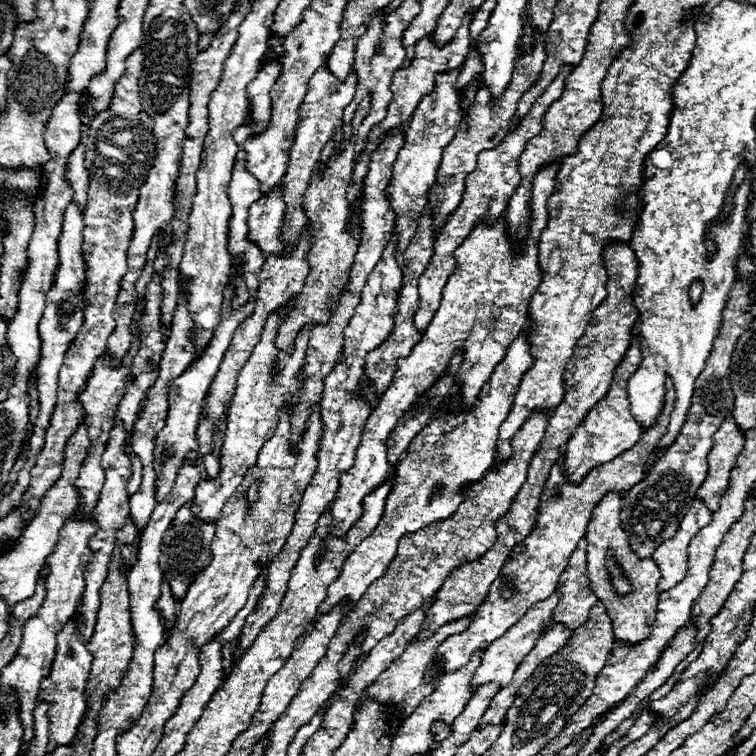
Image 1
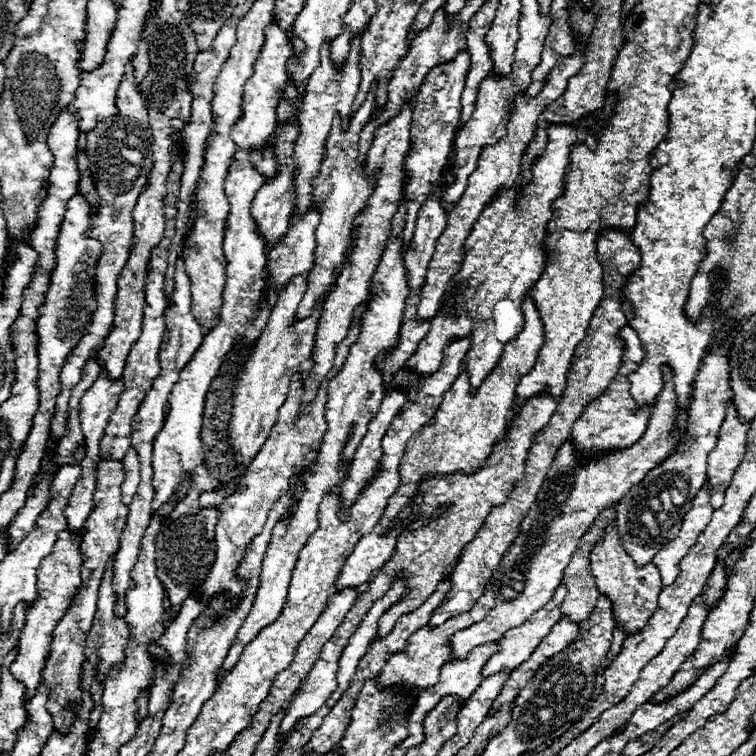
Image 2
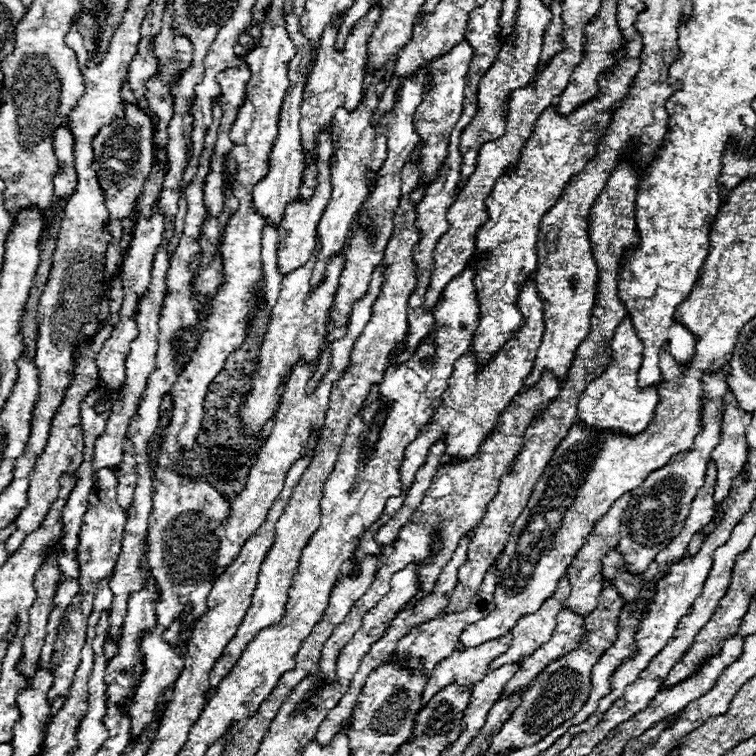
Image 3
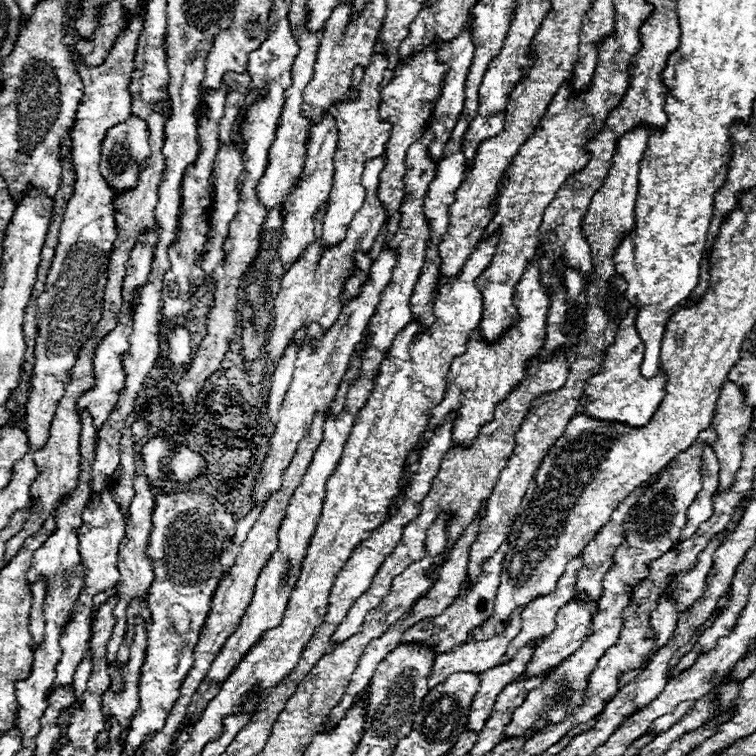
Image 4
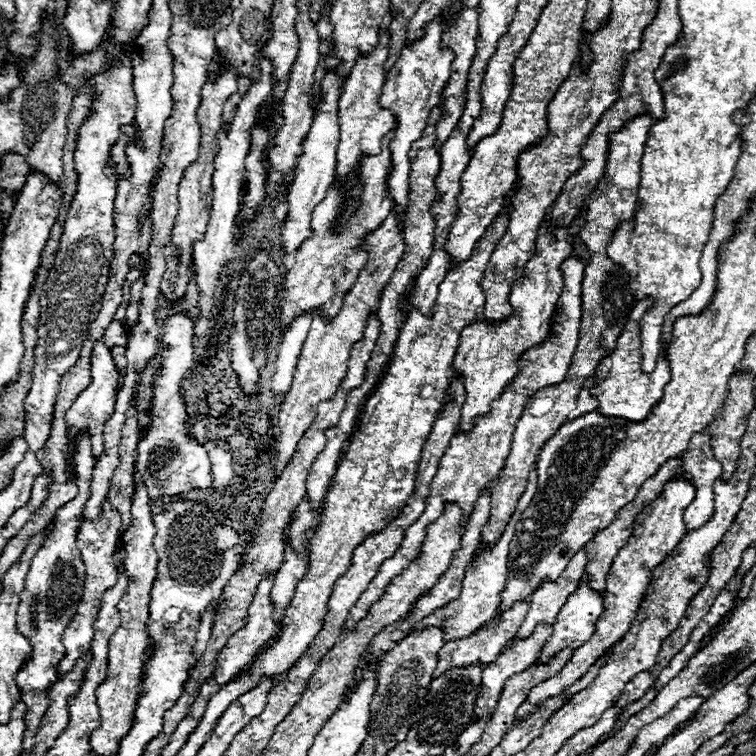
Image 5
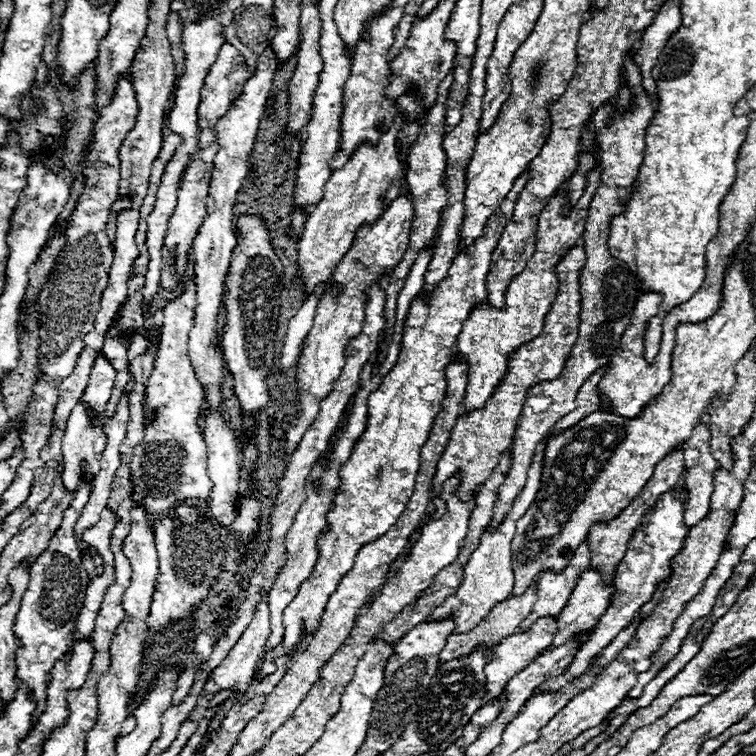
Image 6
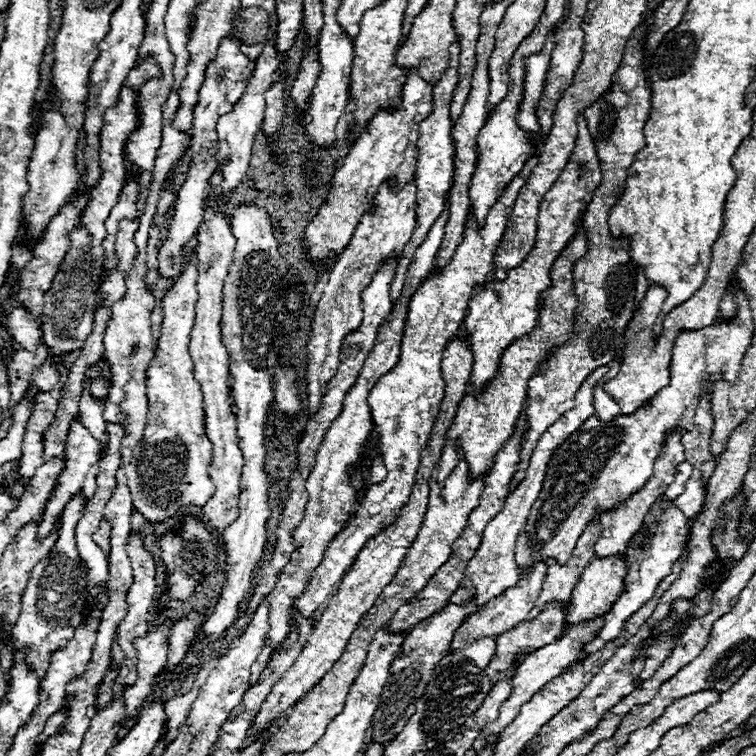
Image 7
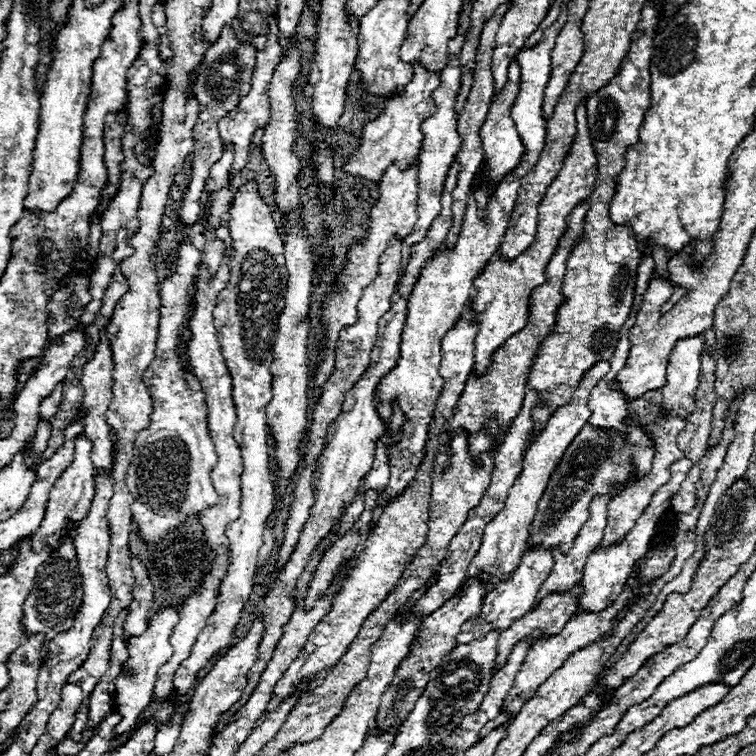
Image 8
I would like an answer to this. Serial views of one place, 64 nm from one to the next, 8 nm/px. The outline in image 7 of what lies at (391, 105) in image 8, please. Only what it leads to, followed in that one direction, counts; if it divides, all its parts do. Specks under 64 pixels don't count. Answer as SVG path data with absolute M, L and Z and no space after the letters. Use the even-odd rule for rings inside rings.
M412 72L410 80L402 88L400 106L396 110L378 112L360 132L348 152L348 158L334 172L328 204L320 208L320 214L306 228L306 248L312 258L324 258L330 250L342 252L346 248L360 216L370 210L372 198L384 180L394 180L396 188L404 188L404 184L414 176L418 158L416 140L420 136L418 124L426 120L434 110L432 88L434 86L430 82L422 80L416 72Z

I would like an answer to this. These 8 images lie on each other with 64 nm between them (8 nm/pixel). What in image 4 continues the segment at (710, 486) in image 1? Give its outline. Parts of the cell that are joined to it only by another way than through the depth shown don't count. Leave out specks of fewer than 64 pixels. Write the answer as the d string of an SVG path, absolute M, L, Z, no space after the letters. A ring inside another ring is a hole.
M726 380L726 384L722 386L722 392L720 392L718 406L716 406L716 416L712 420L712 430L718 434L718 440L712 444L712 450L720 462L718 490L732 486L732 480L736 478L736 472L738 472L740 462L742 462L742 438L748 432L748 426L752 420L752 406L746 406L744 398L746 398L744 390L738 384Z

